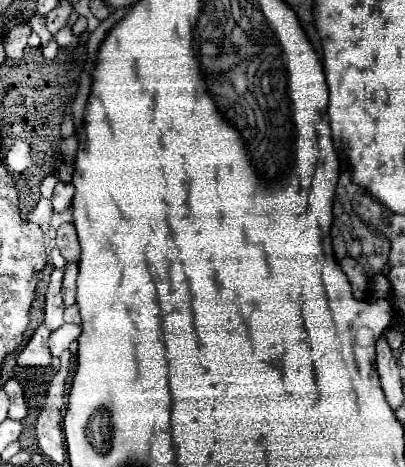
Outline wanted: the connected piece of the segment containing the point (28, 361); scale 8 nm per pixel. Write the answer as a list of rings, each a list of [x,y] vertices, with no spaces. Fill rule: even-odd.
[[[40,325],[32,335],[32,339],[28,341],[28,345],[18,353],[16,359],[18,367],[48,367],[52,359],[48,351],[48,337],[50,337],[48,327]]]

